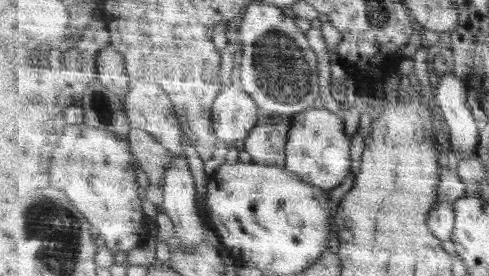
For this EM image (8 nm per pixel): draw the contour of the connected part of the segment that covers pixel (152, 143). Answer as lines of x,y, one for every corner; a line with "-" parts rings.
131,129
127,139
131,141
132,150
150,182
164,189
168,168
175,158
171,150
144,129

